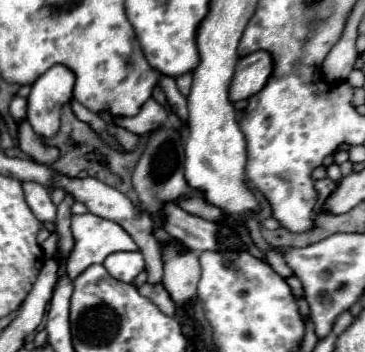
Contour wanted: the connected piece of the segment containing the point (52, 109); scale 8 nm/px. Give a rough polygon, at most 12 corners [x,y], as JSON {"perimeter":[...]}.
{"perimeter":[[50,67],[28,95],[28,123],[54,137],[74,73]]}

